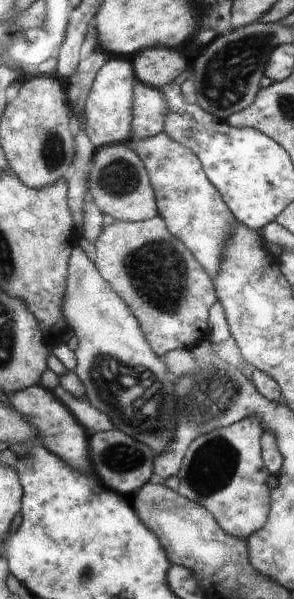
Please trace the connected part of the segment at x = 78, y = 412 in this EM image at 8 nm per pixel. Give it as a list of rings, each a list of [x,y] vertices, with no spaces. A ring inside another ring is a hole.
[[[61,385],[52,391],[65,406],[68,406],[72,415],[89,429],[89,432],[112,431],[116,428],[112,419],[100,409],[95,408],[85,396],[76,397],[73,393],[69,394]]]

